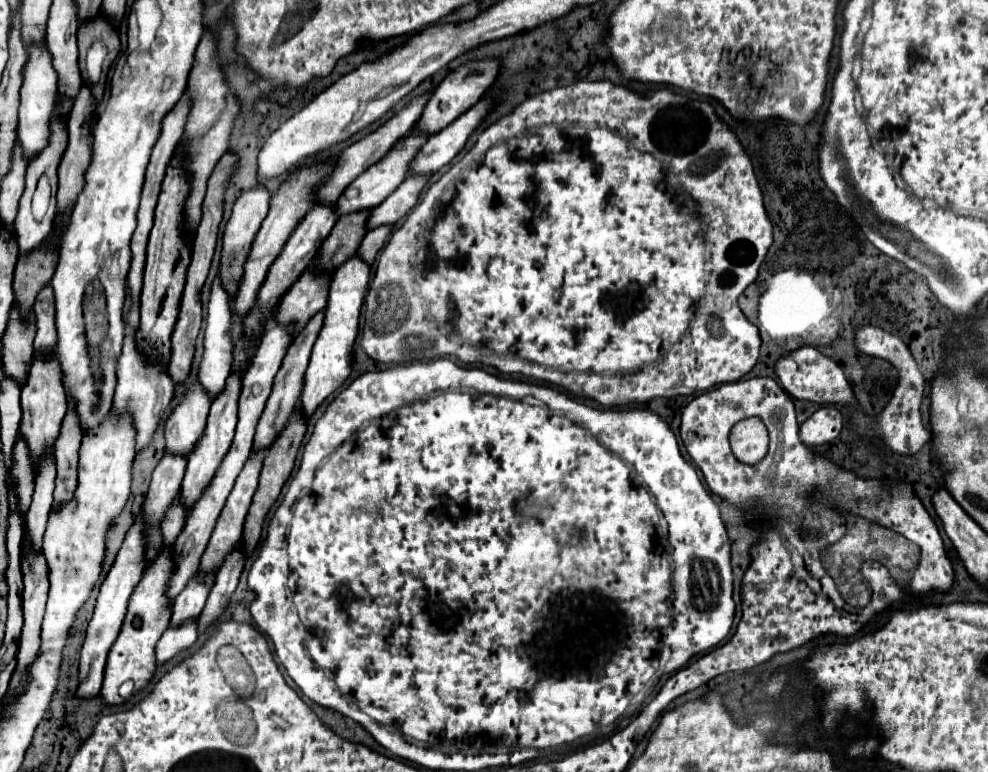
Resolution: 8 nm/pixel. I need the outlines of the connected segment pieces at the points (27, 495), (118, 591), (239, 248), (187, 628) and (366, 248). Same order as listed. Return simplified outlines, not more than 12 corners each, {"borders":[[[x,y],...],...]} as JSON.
{"borders":[[[19,438],[13,452],[13,476],[21,512],[33,496],[33,472],[27,444]],[[141,518],[97,598],[79,660],[77,696],[99,696],[109,648],[145,572]],[[269,188],[243,192],[223,236],[221,272],[237,294],[241,264],[269,212]],[[197,622],[167,628],[155,646],[157,666],[189,650]],[[377,226],[363,238],[357,254],[371,264],[385,246],[391,226]]]}

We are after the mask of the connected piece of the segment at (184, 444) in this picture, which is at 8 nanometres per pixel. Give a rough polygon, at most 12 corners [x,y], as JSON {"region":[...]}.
{"region":[[187,388],[165,422],[167,448],[189,456],[205,432],[209,396]]}

